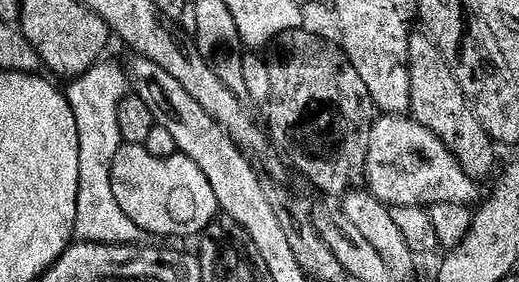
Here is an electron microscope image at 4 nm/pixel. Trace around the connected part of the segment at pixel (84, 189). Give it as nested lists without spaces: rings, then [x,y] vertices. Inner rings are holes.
[[[100,60],[88,68],[80,78],[66,87],[65,93],[73,108],[73,116],[77,120],[77,136],[79,137],[79,187],[77,188],[77,220],[75,221],[75,238],[81,242],[100,242],[101,244],[133,244],[142,243],[143,230],[125,212],[121,212],[121,204],[117,204],[117,196],[113,196],[111,169],[113,156],[123,145],[121,127],[117,124],[117,108],[121,108],[121,100],[129,93],[129,74],[115,62]]]

